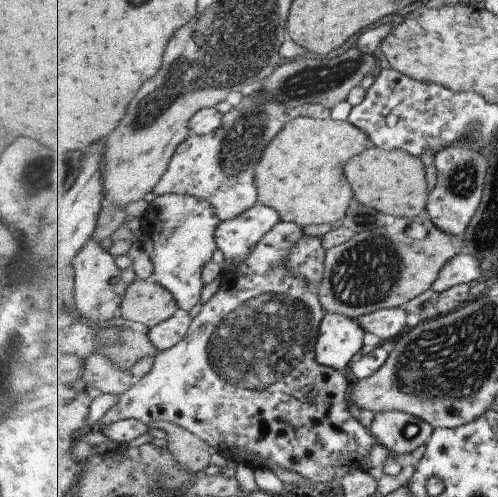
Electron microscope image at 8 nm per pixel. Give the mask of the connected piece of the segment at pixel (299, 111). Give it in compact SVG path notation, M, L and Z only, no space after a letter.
M260 88L248 89L238 105L222 118L222 125L213 133L191 134L179 145L171 159L167 172L152 190L155 196L182 194L207 199L223 221L235 218L258 203L256 166L267 145L283 130L289 121L297 117L328 119L331 110L324 104L304 104L300 107L284 107L266 96Z

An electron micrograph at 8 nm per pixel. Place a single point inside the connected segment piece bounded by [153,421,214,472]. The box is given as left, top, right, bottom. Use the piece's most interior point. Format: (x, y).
(191, 451)

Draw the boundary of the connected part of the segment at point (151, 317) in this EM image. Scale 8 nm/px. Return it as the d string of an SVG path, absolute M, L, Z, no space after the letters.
M153 278L131 283L123 297L121 316L149 329L169 321L180 306L174 294Z

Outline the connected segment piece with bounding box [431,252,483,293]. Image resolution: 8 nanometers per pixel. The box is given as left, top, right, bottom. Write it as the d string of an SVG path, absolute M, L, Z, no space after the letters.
M461 252L446 262L437 280L433 281L431 288L438 293L445 292L459 284L477 280L482 274L481 263L472 254Z

